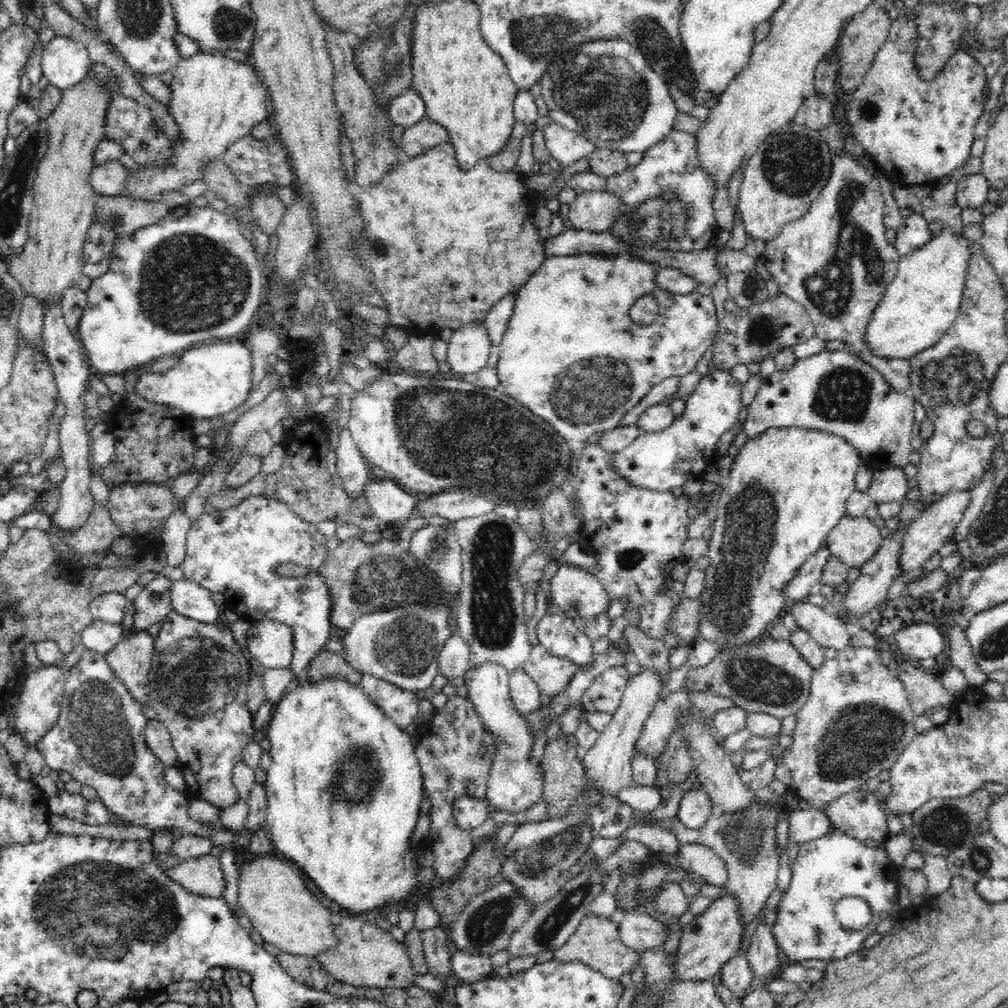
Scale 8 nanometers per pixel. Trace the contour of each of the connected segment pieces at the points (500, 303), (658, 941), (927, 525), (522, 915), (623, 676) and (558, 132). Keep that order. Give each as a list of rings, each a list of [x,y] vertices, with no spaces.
[[[516,291],[509,292],[497,300],[497,303],[488,311],[484,322],[488,337],[492,341],[492,349],[498,349],[500,342],[502,342],[507,325],[514,313],[514,302],[516,302]]]
[[[622,909],[622,920],[618,922],[618,932],[624,945],[636,952],[662,948],[667,940],[668,927],[663,922],[645,913]]]
[[[969,490],[950,491],[940,497],[940,500],[930,504],[915,521],[908,525],[903,536],[901,553],[899,556],[901,570],[907,573],[910,570],[922,567],[924,562],[936,554],[942,546],[953,540],[956,527],[960,524],[963,512],[967,509],[970,500]]]
[[[504,879],[488,887],[480,896],[476,896],[460,912],[458,920],[450,926],[448,938],[452,943],[451,948],[492,957],[500,950],[507,950],[514,931],[518,930],[532,913],[532,903],[520,895],[508,879]]]
[[[624,665],[606,670],[585,691],[579,706],[590,713],[607,712],[614,715],[621,704],[630,676]]]
[[[554,120],[543,131],[545,145],[561,168],[578,162],[580,158],[588,158],[596,149],[591,140],[564,128]]]

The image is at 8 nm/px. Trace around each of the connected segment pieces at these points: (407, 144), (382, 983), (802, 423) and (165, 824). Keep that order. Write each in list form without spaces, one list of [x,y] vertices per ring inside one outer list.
[[[424,117],[420,122],[406,127],[403,133],[400,150],[407,158],[424,154],[428,149],[450,141],[448,131],[437,122]]]
[[[345,914],[334,927],[338,945],[325,954],[316,956],[334,978],[355,987],[402,988],[414,985],[418,972],[412,967],[406,946],[399,944],[390,932],[376,926],[371,917],[362,914]]]
[[[828,350],[807,358],[796,359],[788,370],[777,370],[770,378],[762,379],[754,400],[747,408],[748,414],[743,423],[747,438],[757,437],[771,428],[804,427],[820,429],[826,433],[841,436],[852,448],[858,451],[861,465],[879,468],[890,465],[904,469],[912,452],[912,424],[914,424],[914,398],[890,388],[879,370],[868,366],[860,359],[858,352]]]
[[[85,649],[80,662],[68,674],[62,697],[62,712],[58,722],[42,740],[35,744],[51,770],[69,772],[71,778],[83,785],[94,788],[98,799],[114,815],[114,822],[124,825],[144,826],[148,830],[180,828],[183,833],[210,838],[211,830],[207,823],[190,819],[189,801],[184,792],[172,788],[165,779],[165,764],[146,745],[145,729],[148,717],[142,711],[142,704],[132,697],[128,688],[112,671],[106,657],[99,652]]]

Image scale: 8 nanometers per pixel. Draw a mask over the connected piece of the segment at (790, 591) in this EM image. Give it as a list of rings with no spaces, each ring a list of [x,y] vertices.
[[[826,546],[808,556],[806,562],[800,566],[796,576],[791,578],[791,581],[788,581],[783,588],[783,593],[788,600],[792,603],[804,601],[809,594],[816,591],[816,587],[823,577],[824,567],[830,557],[830,549]]]

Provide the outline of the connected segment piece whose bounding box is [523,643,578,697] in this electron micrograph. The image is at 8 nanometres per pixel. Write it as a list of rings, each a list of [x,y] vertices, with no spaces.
[[[540,643],[532,647],[527,657],[523,670],[534,680],[538,691],[550,697],[564,692],[578,670],[572,660],[552,655]]]

